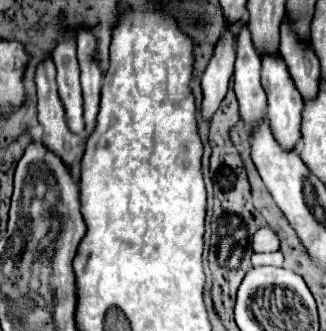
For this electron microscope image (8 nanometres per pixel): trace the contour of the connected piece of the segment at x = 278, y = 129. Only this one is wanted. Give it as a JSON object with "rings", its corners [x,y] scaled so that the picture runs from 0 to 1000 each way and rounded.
{"rings":[[[804,160],[804,263],[822,287],[822,366],[871,450],[902,450],[920,438],[920,372],[926,372],[926,287],[908,275],[896,233],[883,227],[883,202],[859,166]]]}

